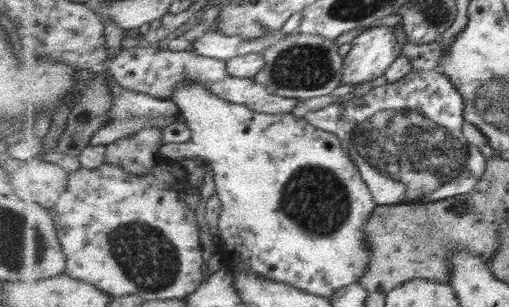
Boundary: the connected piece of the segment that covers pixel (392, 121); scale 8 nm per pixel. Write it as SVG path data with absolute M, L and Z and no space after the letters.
M434 68L433 70L427 70L421 72L410 71L404 77L401 77L398 81L393 83L385 83L380 87L375 87L360 96L360 97L349 97L348 101L342 103L335 103L325 108L307 113L304 117L317 128L326 130L336 134L343 142L347 142L347 154L350 159L354 162L354 165L359 168L359 174L361 178L365 180L371 197L375 200L375 204L381 205L395 205L402 204L404 201L407 202L422 202L431 203L436 201L445 200L445 198L453 198L461 193L469 193L475 189L479 179L483 178L488 165L488 159L493 155L493 148L488 145L481 145L477 147L469 143L469 140L465 138L463 134L463 124L465 124L465 99L463 95L457 90L457 87L452 83L452 80L442 71L441 68Z

